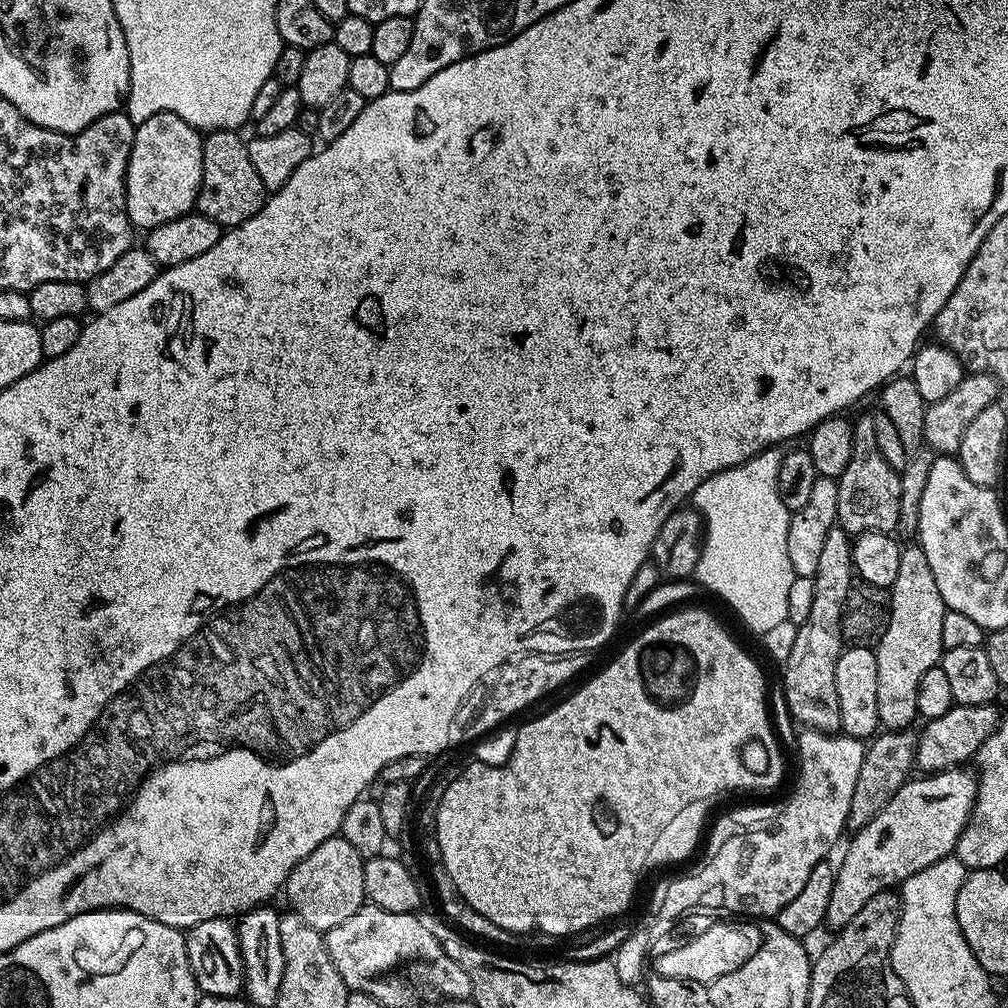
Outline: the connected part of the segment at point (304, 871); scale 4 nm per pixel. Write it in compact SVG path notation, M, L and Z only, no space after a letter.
M337 834L332 836L322 846L315 848L294 870L288 875L286 893L291 911L297 912L305 922L310 922L322 933L328 932L338 922L346 922L350 914L354 914L366 903L364 883L362 882L362 870L365 857L350 846L344 837Z

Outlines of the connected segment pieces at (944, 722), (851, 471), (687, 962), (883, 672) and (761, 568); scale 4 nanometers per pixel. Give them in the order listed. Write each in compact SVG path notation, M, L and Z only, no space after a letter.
M995 703L982 706L956 704L946 710L942 718L927 721L923 725L924 730L919 731L916 741L916 768L921 773L931 774L967 765L975 757L982 742L986 742L986 738L990 738L990 734L994 734L994 730L1000 725L1002 713L996 707Z
M871 415L855 417L854 454L846 466L846 470L836 480L838 486L839 527L853 537L864 532L896 532L898 526L898 510L902 490L900 489L900 473L886 462L882 450L878 450L878 438L874 438L874 422Z
M728 920L721 924L712 924L705 932L698 933L693 940L662 953L656 960L655 975L689 980L691 984L709 984L722 978L722 974L738 970L738 966L746 966L746 962L750 962L750 958L758 954L758 946L764 941L764 933L759 923L736 923L740 924L731 924Z
M912 542L909 546L901 547L900 553L902 559L898 565L898 578L894 578L890 589L890 603L888 605L888 624L884 627L884 632L880 639L875 641L874 651L876 661L878 662L878 718L880 719L880 728L889 732L903 732L913 727L912 723L918 720L918 682L922 682L922 677L926 675L926 670L937 667L945 649L942 642L942 620L946 611L942 602L942 594L938 594L938 582L934 582L934 574L930 570L930 562L926 562L926 554L920 549L919 543Z
M779 447L767 448L738 466L706 478L690 497L704 517L704 545L694 573L695 583L703 591L705 588L721 596L756 634L788 619L786 597L797 577L790 566L790 554L786 554L790 513L778 494L781 459Z

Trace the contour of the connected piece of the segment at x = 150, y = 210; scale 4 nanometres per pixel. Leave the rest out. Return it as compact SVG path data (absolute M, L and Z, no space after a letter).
M169 112L154 114L154 118L146 118L146 122L136 125L136 133L132 139L132 149L124 175L126 210L133 229L157 228L162 226L162 222L170 222L179 216L187 216L195 209L200 188L204 185L203 149L204 136L201 129L190 126L190 122L178 118L178 114Z

